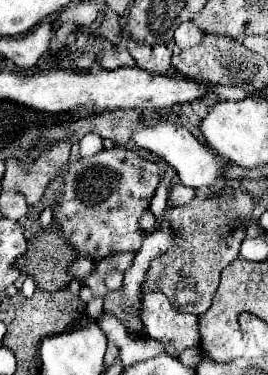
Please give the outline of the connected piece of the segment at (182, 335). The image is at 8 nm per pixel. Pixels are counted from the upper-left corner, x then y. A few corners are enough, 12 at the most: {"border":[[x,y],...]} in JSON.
{"border":[[144,292],[140,316],[172,356],[198,346],[198,316],[178,312],[162,292]]}

